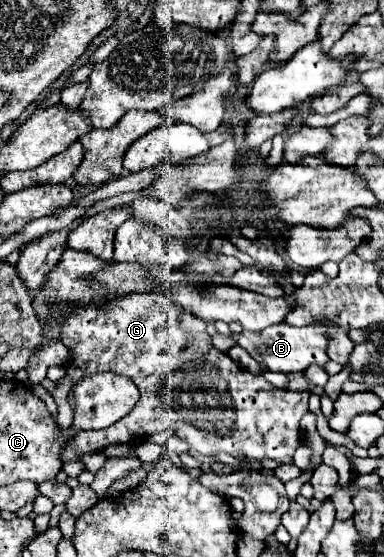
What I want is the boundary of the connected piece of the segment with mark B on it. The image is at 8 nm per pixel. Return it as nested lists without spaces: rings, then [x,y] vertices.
[[[217,321],[215,326],[220,334],[233,338],[255,360],[265,362],[267,368],[275,370],[275,372],[303,372],[311,364],[325,366],[325,362],[329,360],[329,356],[325,352],[328,344],[326,336],[327,326],[323,324],[308,325],[299,328],[282,322],[269,326],[261,332],[243,330],[238,334],[230,332],[229,325],[223,321]]]

